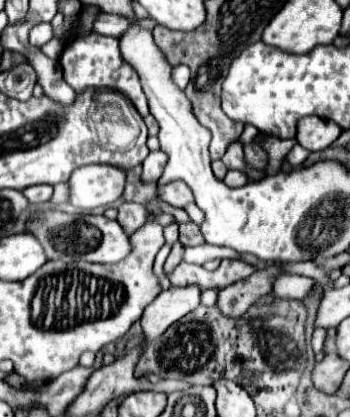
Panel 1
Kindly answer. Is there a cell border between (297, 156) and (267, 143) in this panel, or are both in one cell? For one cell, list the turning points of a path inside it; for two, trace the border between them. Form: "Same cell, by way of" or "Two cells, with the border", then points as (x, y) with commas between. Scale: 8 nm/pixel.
Two cells, with the border (283, 161), (284, 157), (286, 157), (286, 155), (291, 151), (291, 148), (293, 148), (293, 146), (295, 146), (296, 143)

